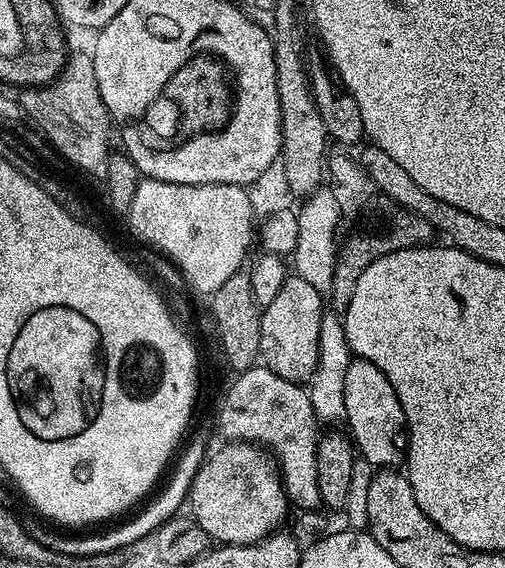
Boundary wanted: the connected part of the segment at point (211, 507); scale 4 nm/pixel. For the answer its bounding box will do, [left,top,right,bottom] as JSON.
[190,441,290,546]

